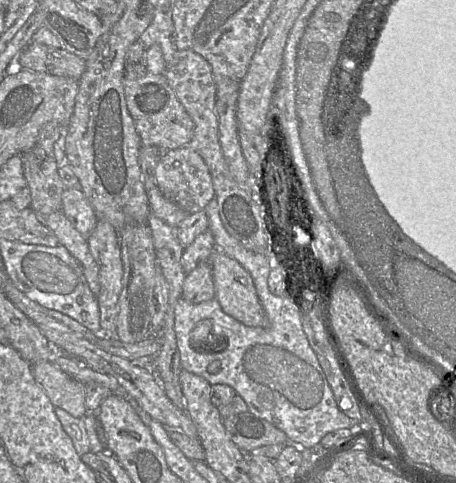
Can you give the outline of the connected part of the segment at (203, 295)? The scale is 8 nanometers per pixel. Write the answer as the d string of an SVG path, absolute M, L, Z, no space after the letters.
M204 262L185 275L181 297L197 304L215 298L212 269Z

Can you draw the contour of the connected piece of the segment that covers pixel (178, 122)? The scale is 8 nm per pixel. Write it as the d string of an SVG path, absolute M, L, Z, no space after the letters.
M145 64L128 66L127 69L124 68L124 93L127 108L142 143L165 151L189 145L194 123L164 74L149 72Z

